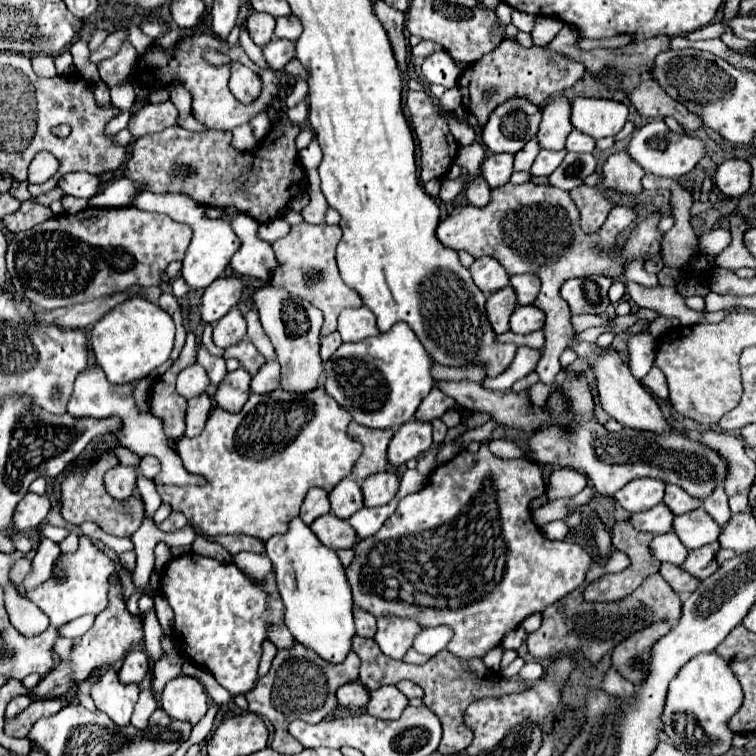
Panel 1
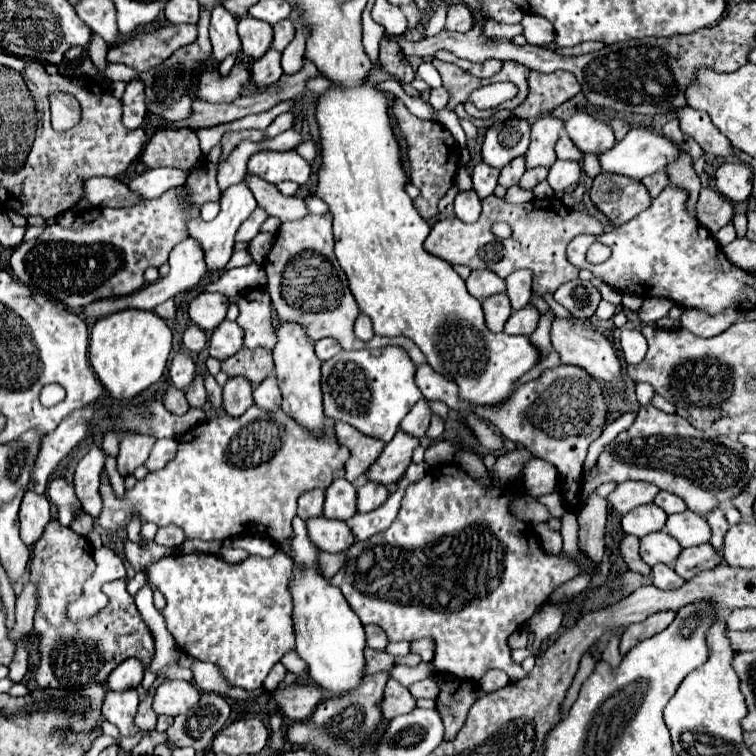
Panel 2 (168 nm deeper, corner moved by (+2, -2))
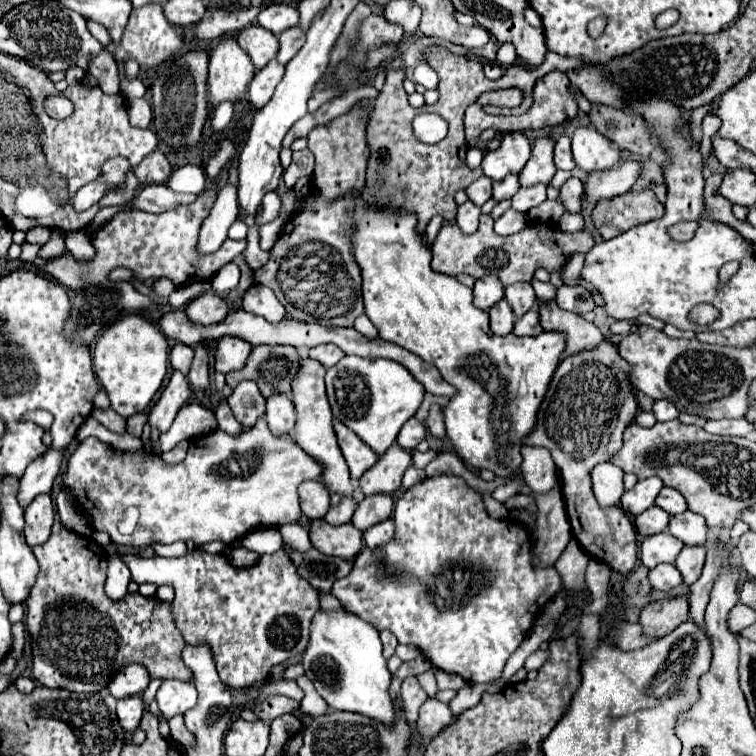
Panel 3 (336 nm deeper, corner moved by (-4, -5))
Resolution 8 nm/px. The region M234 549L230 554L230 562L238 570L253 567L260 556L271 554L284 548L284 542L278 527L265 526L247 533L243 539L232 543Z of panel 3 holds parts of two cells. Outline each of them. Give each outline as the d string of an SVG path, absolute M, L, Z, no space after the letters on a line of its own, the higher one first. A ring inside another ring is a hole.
M265 526L247 533L243 539L232 543L234 548L245 547L249 550L256 551L260 556L271 554L278 549L284 548L284 542L278 527Z
M245 547L234 548L230 554L230 562L238 570L253 567L259 561L260 555L256 551L249 550Z

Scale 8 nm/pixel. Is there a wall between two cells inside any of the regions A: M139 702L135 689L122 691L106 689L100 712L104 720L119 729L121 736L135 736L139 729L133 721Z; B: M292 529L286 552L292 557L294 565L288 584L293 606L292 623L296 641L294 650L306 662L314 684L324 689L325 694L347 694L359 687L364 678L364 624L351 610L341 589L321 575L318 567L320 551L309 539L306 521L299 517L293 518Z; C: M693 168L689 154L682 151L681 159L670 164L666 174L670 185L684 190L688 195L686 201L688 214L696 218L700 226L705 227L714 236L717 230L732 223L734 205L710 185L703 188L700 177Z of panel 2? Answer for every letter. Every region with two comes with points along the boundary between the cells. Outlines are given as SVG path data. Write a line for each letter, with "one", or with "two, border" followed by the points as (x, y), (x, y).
A: one
B: one
C: two, border (702, 187), (699, 190), (695, 206), (696, 218)

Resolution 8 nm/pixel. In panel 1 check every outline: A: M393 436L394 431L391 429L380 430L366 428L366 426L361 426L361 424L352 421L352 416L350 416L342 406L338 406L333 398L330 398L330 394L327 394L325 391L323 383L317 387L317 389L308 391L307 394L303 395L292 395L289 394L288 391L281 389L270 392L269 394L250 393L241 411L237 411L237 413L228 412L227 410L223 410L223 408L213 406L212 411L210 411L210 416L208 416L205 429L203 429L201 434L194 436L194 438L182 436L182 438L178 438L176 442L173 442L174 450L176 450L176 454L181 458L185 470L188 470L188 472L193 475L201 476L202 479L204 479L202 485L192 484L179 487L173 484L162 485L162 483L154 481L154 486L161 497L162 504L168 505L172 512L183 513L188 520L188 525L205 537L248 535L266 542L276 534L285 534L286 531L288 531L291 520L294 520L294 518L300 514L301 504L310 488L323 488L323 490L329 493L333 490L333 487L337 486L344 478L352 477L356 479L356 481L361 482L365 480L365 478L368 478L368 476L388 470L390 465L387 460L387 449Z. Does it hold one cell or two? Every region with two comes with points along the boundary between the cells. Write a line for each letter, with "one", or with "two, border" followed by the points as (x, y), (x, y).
A: two, border (351, 420), (346, 433), (356, 439), (362, 449), (351, 468), (350, 476)

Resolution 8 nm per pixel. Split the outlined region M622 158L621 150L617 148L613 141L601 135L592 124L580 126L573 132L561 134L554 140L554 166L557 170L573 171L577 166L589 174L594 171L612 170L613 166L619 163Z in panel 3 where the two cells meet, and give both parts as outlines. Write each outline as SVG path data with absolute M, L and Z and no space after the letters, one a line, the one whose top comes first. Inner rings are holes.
M592 124L577 127L570 135L573 162L587 174L612 170L622 158L621 150L615 143L601 135Z
M569 133L561 134L554 140L554 166L557 170L573 171L575 162L571 150L572 138Z

